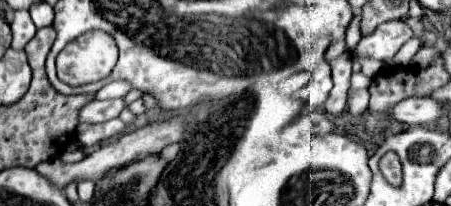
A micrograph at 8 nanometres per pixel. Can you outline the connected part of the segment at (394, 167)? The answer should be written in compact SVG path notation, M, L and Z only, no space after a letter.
M388 152L382 156L380 160L380 170L384 174L384 178L392 184L392 186L400 186L402 184L402 166L400 166L400 160L394 152Z

